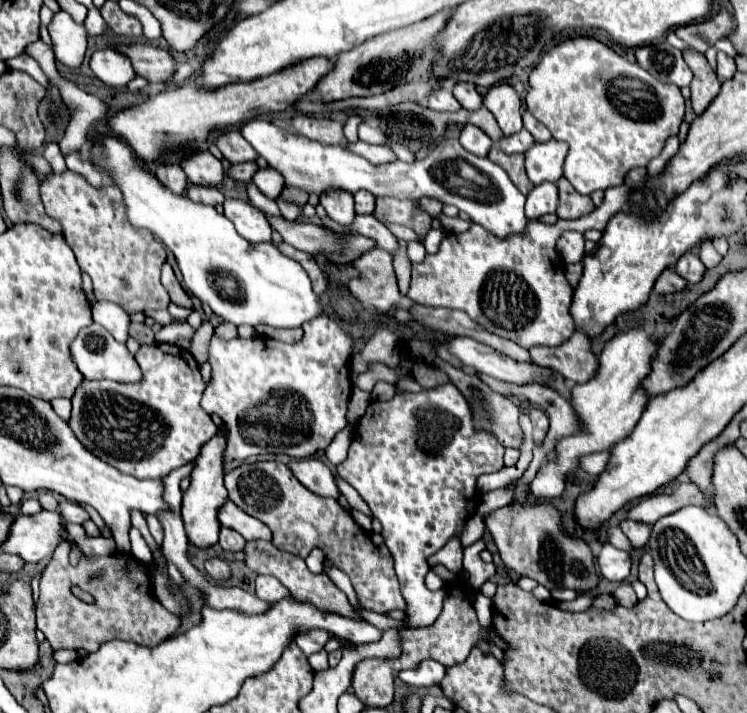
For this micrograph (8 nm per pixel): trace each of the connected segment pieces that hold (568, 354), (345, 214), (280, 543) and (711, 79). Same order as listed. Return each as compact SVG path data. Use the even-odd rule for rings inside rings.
M574 332L560 346L532 346L528 348L532 362L538 366L554 368L572 384L588 382L598 366L598 358L590 350L586 334Z
M330 190L320 196L320 204L324 206L330 220L334 220L342 226L350 226L354 222L356 212L354 212L352 194L342 192L342 190Z
M254 462L238 466L224 476L224 486L228 490L228 498L238 508L272 530L272 544L278 546L278 550L306 558L314 548L320 548L330 566L336 566L350 576L360 608L382 614L406 608L406 600L402 598L400 584L394 574L392 554L386 550L382 536L362 530L334 498L306 490L286 464Z
M682 50L686 64L690 66L690 70L694 72L692 84L690 84L690 102L696 114L702 114L706 110L706 106L716 98L716 94L720 92L720 82L714 74L714 70L710 68L708 60L704 54L698 54L696 50Z

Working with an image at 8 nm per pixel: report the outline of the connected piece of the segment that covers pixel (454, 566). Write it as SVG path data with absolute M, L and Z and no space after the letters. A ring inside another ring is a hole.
M460 534L450 538L450 542L446 544L444 550L436 552L434 556L428 558L428 564L432 566L434 562L442 562L448 570L452 572L460 572L462 570L462 542L460 542Z

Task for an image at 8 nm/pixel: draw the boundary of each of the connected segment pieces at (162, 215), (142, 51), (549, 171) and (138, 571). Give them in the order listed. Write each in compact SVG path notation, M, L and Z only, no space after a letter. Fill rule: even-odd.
M106 138L100 146L92 146L88 154L98 166L110 172L114 184L122 190L130 222L138 228L148 228L174 252L186 288L206 302L214 314L236 326L268 324L274 328L298 328L324 314L320 296L312 290L308 274L296 260L284 256L272 244L248 242L212 206L196 204L188 196L176 196L166 190L154 174L144 170L144 164L134 158L132 150L120 138ZM214 270L226 270L226 274L238 278L238 286L242 286L238 302L230 302L230 298L222 298L214 290Z
M114 44L114 50L120 50L126 58L130 58L134 70L138 76L146 78L148 82L166 82L174 74L174 64L166 50L146 44L144 46L126 46L126 44Z
M548 140L546 144L534 144L526 152L526 174L534 184L556 182L562 176L564 158L568 154L566 142Z
M62 542L56 550L52 560L48 562L48 566L42 572L40 578L40 596L38 602L34 604L36 610L36 624L38 630L42 630L42 634L46 636L46 640L50 642L52 648L74 648L74 650L82 650L86 644L86 652L94 652L100 648L102 642L106 640L130 640L142 646L156 646L162 640L166 640L180 624L178 616L172 614L170 610L166 610L152 594L152 586L150 586L150 570L146 564L134 560L130 554L118 554L118 556L92 556L86 558L82 556L78 566L68 566L68 552L70 552L70 544ZM70 586L80 586L82 590L90 592L94 596L94 604L84 604L82 600L78 600L72 592Z

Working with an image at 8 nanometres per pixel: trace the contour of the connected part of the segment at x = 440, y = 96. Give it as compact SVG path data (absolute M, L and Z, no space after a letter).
M440 88L438 92L434 92L434 94L430 96L428 108L438 110L438 112L458 112L462 106L458 104L458 100L454 98L454 94L452 94L450 90Z

